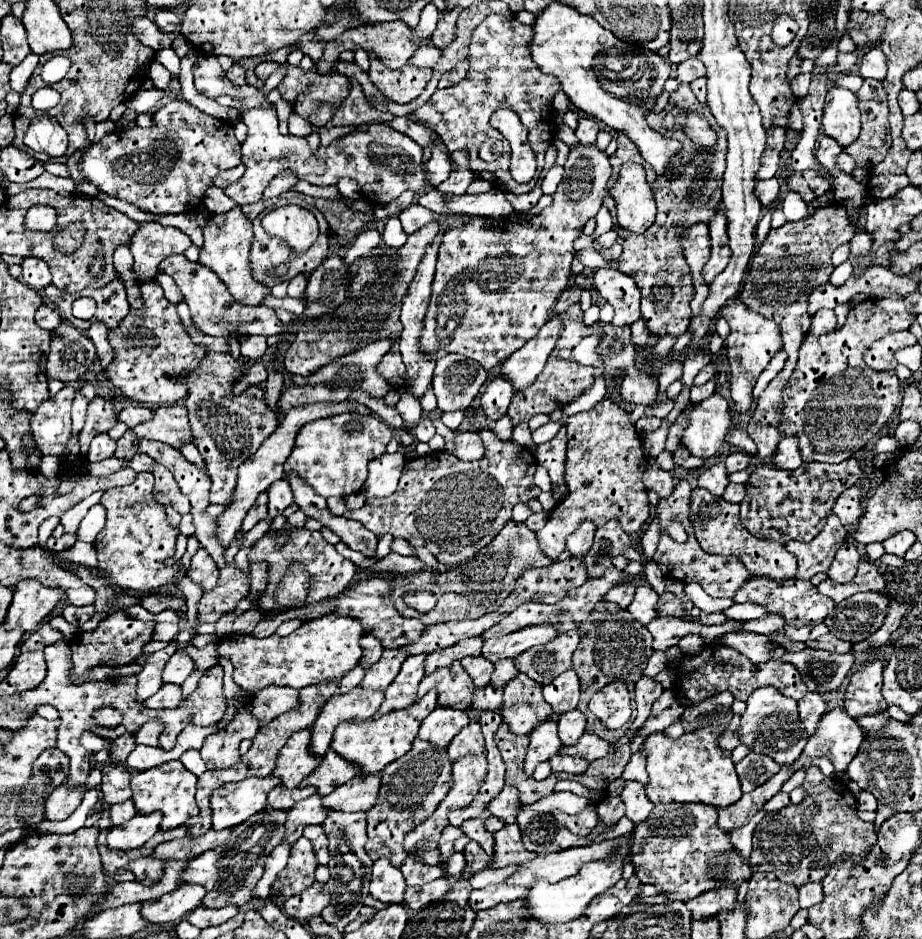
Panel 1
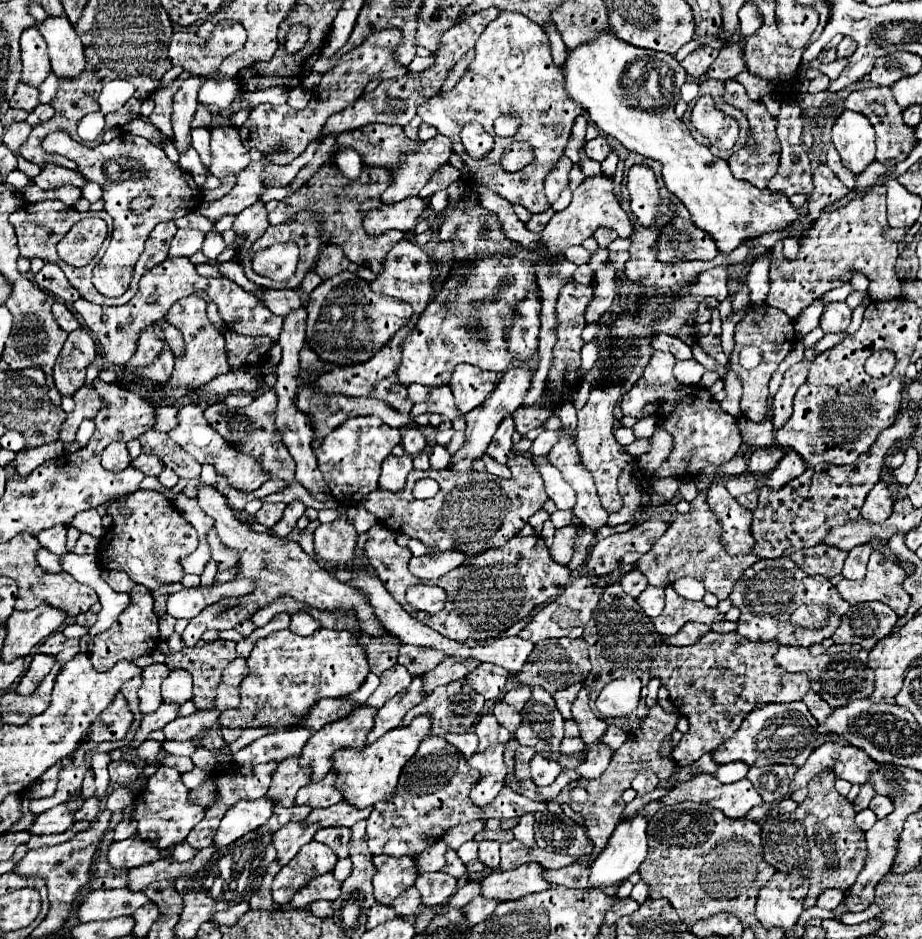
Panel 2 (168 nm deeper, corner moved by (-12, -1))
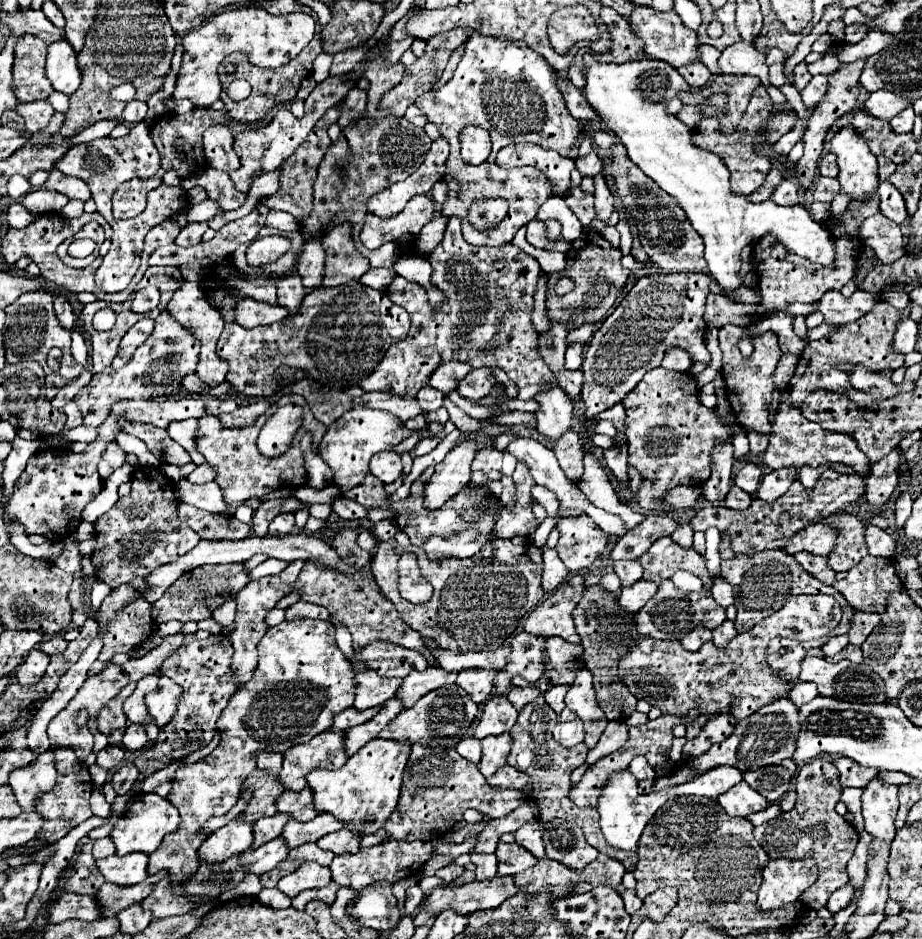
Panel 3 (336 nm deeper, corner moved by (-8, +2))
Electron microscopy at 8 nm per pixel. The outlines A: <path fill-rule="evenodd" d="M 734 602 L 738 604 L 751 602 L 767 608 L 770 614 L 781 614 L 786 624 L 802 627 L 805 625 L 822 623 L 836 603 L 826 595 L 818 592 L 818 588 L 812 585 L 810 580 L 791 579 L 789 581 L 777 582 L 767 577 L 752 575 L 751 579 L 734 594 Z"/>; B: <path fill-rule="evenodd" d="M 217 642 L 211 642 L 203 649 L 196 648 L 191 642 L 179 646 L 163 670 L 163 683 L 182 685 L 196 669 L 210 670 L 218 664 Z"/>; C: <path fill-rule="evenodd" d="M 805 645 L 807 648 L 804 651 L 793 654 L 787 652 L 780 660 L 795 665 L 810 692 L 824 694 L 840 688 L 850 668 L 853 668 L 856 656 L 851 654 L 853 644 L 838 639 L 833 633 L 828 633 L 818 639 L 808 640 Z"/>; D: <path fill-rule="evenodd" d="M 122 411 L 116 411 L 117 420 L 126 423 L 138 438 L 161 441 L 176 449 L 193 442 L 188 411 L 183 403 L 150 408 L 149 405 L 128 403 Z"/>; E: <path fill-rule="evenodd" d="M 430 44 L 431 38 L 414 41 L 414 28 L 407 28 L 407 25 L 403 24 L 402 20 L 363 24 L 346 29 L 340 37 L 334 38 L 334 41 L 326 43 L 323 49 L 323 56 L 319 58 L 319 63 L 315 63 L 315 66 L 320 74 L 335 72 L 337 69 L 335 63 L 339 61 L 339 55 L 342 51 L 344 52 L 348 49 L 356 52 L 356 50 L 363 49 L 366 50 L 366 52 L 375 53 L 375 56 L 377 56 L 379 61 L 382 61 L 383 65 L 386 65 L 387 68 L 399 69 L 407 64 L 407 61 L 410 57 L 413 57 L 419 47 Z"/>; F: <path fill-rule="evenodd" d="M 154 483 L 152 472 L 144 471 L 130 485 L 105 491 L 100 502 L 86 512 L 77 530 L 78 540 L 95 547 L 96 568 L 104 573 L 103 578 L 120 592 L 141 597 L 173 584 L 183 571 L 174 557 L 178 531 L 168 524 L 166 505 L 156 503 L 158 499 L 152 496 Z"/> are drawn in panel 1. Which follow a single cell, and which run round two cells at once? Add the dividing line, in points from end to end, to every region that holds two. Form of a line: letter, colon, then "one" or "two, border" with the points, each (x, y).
A: one
B: two, border (184, 645), (184, 650), (193, 661), (195, 669)
C: two, border (807, 648), (822, 648), (841, 653), (850, 652)
D: two, border (152, 409), (152, 415), (148, 419), (130, 429)
E: one
F: two, border (99, 502), (105, 509), (106, 518), (93, 543)

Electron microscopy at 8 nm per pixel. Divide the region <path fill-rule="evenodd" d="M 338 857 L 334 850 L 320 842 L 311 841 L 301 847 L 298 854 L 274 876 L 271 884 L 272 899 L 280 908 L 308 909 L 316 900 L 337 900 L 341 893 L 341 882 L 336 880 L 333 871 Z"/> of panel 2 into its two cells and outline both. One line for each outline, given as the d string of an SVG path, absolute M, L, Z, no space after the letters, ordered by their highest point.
M311 841L274 876L271 884L272 899L280 908L287 908L297 890L312 878L333 872L338 857L334 850L320 842Z
M333 872L321 874L312 878L301 890L297 890L292 900L290 900L289 907L308 909L308 906L316 900L337 900L341 893L341 882L336 880Z

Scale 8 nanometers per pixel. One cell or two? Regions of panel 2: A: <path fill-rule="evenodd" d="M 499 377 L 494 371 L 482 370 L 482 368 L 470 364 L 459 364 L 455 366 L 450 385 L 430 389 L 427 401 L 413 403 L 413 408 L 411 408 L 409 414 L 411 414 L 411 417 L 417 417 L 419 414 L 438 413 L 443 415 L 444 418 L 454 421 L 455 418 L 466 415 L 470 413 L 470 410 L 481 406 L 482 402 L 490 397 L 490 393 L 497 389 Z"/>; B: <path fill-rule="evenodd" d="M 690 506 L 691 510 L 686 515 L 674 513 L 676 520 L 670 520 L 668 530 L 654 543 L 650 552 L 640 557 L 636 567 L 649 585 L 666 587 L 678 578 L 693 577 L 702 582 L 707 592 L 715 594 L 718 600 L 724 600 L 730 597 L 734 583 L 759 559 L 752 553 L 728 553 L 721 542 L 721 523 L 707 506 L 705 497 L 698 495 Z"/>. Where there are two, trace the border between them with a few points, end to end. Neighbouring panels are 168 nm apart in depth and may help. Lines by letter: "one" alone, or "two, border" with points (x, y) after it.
A: two, border (449, 385), (448, 388), (452, 394), (454, 404), (462, 415)
B: one

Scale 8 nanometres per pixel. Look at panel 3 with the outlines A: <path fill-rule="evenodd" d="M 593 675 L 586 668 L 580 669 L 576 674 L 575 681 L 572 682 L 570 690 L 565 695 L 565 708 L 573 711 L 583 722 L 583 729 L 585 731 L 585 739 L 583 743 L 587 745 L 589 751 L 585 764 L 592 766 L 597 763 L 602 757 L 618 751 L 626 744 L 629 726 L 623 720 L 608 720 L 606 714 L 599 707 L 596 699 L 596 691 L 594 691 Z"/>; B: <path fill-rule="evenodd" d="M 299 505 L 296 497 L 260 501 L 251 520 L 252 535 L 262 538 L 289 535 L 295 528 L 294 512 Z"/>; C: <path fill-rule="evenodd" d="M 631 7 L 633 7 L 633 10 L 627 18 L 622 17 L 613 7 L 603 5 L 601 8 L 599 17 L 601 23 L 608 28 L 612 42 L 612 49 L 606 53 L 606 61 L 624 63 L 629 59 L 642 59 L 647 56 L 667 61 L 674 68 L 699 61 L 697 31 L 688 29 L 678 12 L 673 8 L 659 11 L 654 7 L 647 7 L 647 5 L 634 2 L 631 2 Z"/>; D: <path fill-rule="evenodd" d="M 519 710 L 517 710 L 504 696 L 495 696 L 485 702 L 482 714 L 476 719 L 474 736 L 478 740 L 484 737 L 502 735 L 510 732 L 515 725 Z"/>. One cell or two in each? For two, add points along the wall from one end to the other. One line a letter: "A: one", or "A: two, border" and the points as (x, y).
A: two, border (609, 720), (595, 745), (589, 748)
B: two, border (293, 512), (280, 512), (269, 523), (266, 532), (268, 534)
C: two, border (627, 18), (626, 20), (631, 30), (642, 42), (642, 49), (645, 55)
D: one

